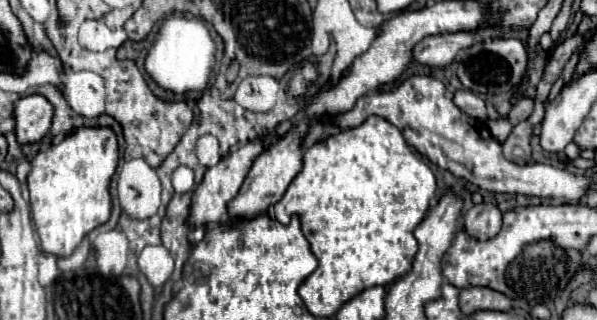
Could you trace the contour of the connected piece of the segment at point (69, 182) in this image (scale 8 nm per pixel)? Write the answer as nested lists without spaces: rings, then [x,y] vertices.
[[[83,126],[73,130],[65,140],[61,140],[55,146],[49,146],[47,150],[41,150],[33,160],[31,160],[31,172],[27,176],[27,188],[29,188],[29,198],[31,198],[31,210],[33,210],[33,220],[41,238],[41,250],[45,254],[55,254],[55,256],[69,256],[77,244],[95,230],[97,226],[105,224],[111,216],[111,194],[109,194],[109,184],[111,176],[115,174],[119,162],[119,146],[115,132],[111,128],[101,128],[101,126]]]

